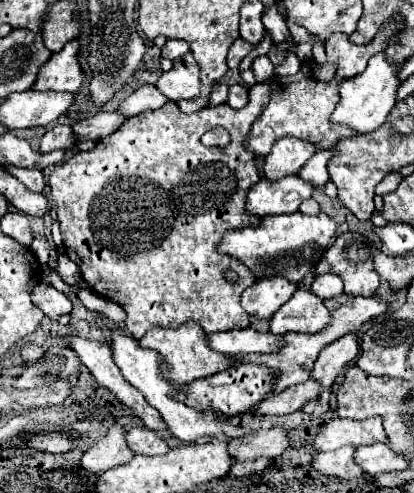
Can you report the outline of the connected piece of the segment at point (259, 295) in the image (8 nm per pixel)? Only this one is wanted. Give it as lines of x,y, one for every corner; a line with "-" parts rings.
270,278
254,282
242,292
242,308
256,318
270,318
296,290
298,286
284,278

